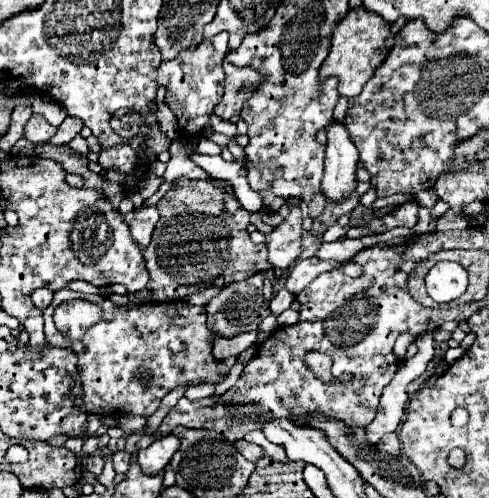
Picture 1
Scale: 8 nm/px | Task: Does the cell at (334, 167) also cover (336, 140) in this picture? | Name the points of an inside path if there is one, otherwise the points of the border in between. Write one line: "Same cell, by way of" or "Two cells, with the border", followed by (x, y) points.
Same cell, by way of (334, 154)

